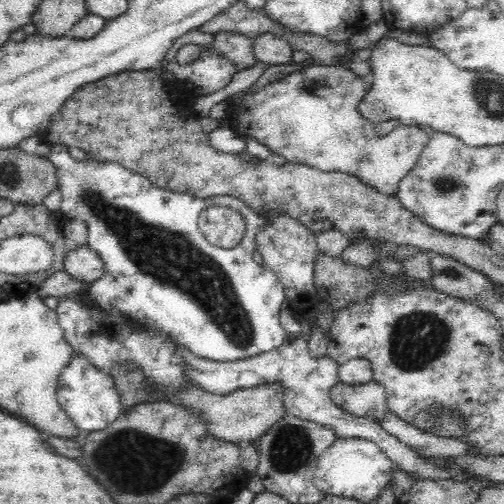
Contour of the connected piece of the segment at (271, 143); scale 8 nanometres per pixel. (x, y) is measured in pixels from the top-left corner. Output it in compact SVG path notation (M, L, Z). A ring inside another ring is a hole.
M340 64L311 65L300 71L274 76L254 93L233 96L228 101L230 126L238 136L247 140L255 138L260 144L280 156L285 162L306 164L324 172L345 172L372 185L378 193L397 197L400 181L415 167L429 136L415 123L402 121L386 136L378 136L375 124L366 120L359 111L359 102L372 86L368 76L353 73Z

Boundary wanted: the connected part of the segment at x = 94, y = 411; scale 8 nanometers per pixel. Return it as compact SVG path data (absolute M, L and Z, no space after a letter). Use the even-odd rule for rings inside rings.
M74 353L60 371L57 399L69 420L83 435L104 430L124 411L113 376L97 369L82 353Z

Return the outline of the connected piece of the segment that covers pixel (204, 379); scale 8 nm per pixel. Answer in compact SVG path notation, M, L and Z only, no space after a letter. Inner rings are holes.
M302 332L298 337L292 336L282 347L272 351L264 352L256 356L248 356L247 359L234 360L229 362L211 361L194 356L186 347L180 346L179 352L185 362L189 376L195 384L198 384L209 393L227 394L236 389L247 389L257 384L268 384L277 382L285 390L285 407L287 413L304 420L317 422L322 426L329 426L336 433L337 438L362 437L375 442L384 451L384 454L391 460L394 466L398 466L407 474L420 480L450 480L458 483L473 484L476 477L466 473L461 464L458 464L456 457L426 459L418 456L412 448L402 444L394 435L386 432L379 423L367 418L357 417L342 409L330 401L328 392L338 380L338 367L336 361L324 356L314 358L307 349L307 340ZM452 459L450 464L447 460Z

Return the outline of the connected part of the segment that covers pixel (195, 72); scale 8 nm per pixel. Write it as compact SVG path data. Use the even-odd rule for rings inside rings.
M194 28L183 34L168 51L163 64L166 70L174 74L177 83L190 90L196 97L208 96L217 90L224 89L232 84L234 65L226 61L224 57L211 52L210 46L212 35L208 32L202 32L199 28ZM197 44L204 48L204 52L192 61L190 64L181 65L176 60L177 52L182 45Z

